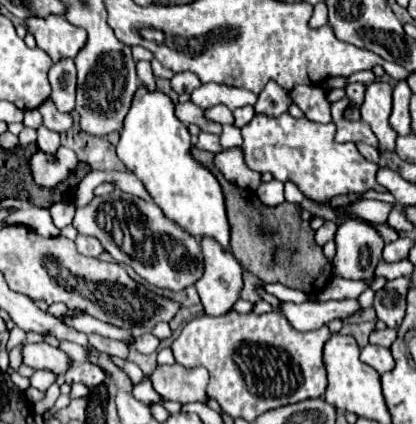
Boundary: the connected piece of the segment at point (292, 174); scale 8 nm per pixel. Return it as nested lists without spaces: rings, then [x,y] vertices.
[[[288,112],[280,118],[254,116],[254,120],[242,128],[244,162],[254,172],[270,172],[280,182],[294,182],[298,190],[316,202],[330,202],[342,194],[362,196],[368,190],[386,192],[378,184],[378,164],[366,160],[354,142],[334,142],[334,124],[316,124],[306,118],[292,118]]]

